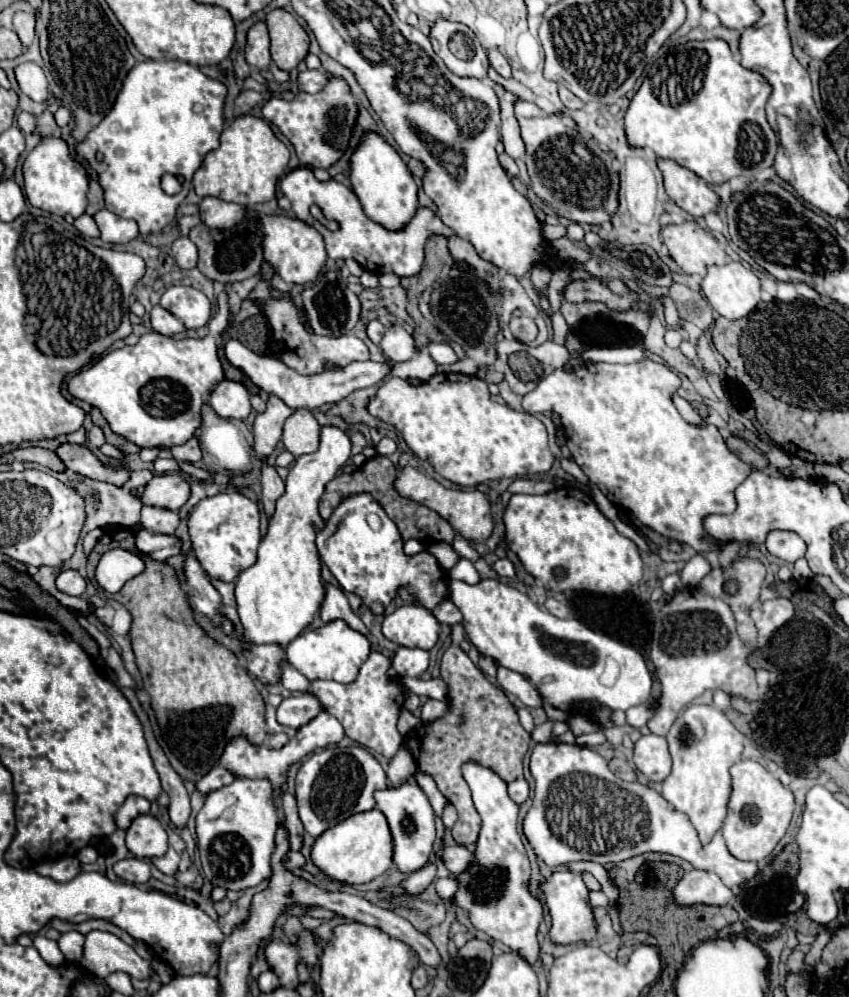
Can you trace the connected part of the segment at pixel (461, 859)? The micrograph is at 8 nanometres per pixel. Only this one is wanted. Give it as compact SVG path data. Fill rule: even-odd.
M444 846L440 860L444 862L444 866L450 870L450 874L460 874L464 872L470 862L472 862L472 852L464 846Z

